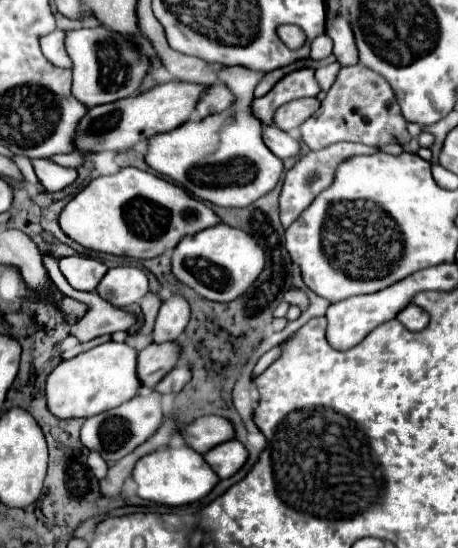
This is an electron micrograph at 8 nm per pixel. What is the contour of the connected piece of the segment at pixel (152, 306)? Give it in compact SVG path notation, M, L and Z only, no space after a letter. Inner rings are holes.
M147 292L147 294L141 298L141 310L143 310L143 316L145 316L145 324L141 326L139 334L149 336L149 334L153 332L153 322L155 322L159 304L161 304L161 298L159 298L157 292Z

